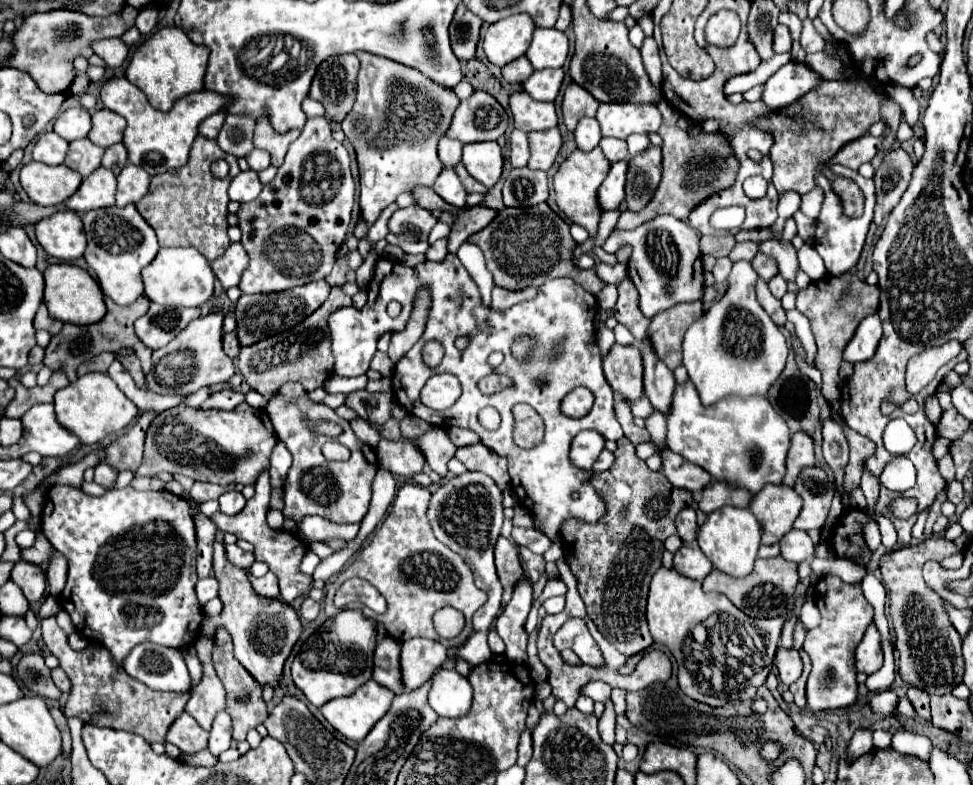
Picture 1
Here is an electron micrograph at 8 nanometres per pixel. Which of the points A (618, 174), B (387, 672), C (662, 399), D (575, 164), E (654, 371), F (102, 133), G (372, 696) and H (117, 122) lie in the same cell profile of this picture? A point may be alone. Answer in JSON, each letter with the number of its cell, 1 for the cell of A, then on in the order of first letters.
{"A":1,"B":2,"C":3,"D":4,"E":3,"F":5,"G":6,"H":5}

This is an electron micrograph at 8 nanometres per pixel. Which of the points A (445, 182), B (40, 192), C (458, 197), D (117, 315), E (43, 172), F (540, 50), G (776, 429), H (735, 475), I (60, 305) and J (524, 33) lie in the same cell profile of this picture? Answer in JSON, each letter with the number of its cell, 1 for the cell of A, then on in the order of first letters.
{"A":1,"B":2,"C":1,"D":3,"E":2,"F":4,"G":5,"H":5,"I":6,"J":7}

